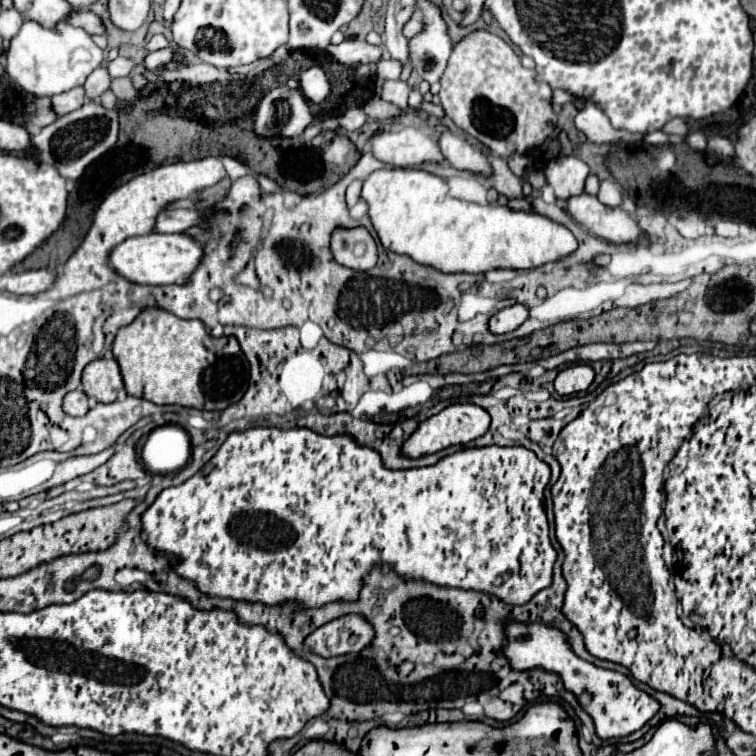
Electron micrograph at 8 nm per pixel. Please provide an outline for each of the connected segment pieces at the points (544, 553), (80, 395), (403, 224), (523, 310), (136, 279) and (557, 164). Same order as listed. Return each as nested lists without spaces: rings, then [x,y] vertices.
[[[251,427],[247,431],[233,431],[219,447],[219,451],[185,483],[163,489],[153,505],[141,513],[141,527],[145,533],[145,543],[159,555],[173,555],[175,561],[171,563],[173,571],[195,583],[195,587],[205,593],[207,597],[231,597],[235,601],[251,601],[281,607],[285,603],[297,603],[305,609],[323,607],[333,601],[357,601],[359,591],[363,587],[365,575],[375,565],[391,565],[395,573],[409,581],[421,579],[425,583],[433,583],[439,587],[457,587],[457,589],[471,589],[499,597],[511,605],[525,605],[535,593],[549,587],[553,581],[553,565],[557,553],[549,541],[549,527],[547,515],[543,509],[543,491],[549,483],[551,469],[545,461],[541,461],[533,451],[513,445],[513,447],[475,447],[475,449],[461,449],[453,455],[439,459],[435,465],[417,467],[417,469],[387,469],[383,465],[381,455],[365,447],[351,437],[351,435],[333,435],[325,437],[313,433],[305,427],[295,429],[277,429],[277,427]]]
[[[75,389],[75,391],[69,391],[63,399],[63,411],[67,415],[73,415],[73,417],[81,417],[89,411],[89,405],[87,405],[87,395],[83,393],[83,389]]]
[[[379,169],[371,173],[365,183],[361,197],[369,205],[371,223],[385,249],[407,255],[421,265],[435,267],[443,273],[487,273],[491,269],[535,269],[545,263],[559,261],[577,249],[575,235],[535,213],[511,211],[501,205],[477,205],[461,201],[449,195],[449,185],[445,179],[431,175],[423,169]]]
[[[515,303],[511,307],[505,307],[501,311],[497,311],[491,321],[489,321],[489,331],[491,333],[511,333],[515,331],[525,319],[529,317],[529,307],[527,305],[521,305],[521,303]]]
[[[149,233],[141,237],[131,237],[117,245],[109,261],[113,269],[123,275],[125,279],[141,285],[183,285],[191,279],[193,271],[203,259],[203,247],[189,235],[185,233]]]
[[[575,155],[557,157],[545,167],[547,183],[555,189],[557,199],[567,199],[575,193],[583,193],[585,179],[589,177],[589,173],[589,165]]]

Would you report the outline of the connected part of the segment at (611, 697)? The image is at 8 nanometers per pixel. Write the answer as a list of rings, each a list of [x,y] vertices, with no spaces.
[[[507,621],[507,637],[509,637],[509,645],[501,653],[509,659],[511,667],[517,671],[543,667],[545,671],[553,671],[553,673],[561,675],[565,687],[571,693],[575,693],[581,707],[593,717],[597,735],[601,739],[631,735],[633,731],[641,729],[659,711],[659,703],[655,699],[651,699],[647,693],[643,693],[641,689],[637,689],[627,675],[611,673],[609,669],[597,667],[597,665],[577,657],[571,651],[571,647],[561,631],[547,629],[539,623],[521,625],[515,621]]]

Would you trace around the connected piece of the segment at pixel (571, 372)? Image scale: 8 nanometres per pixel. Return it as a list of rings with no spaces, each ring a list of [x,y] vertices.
[[[579,363],[579,365],[571,365],[563,371],[559,371],[559,375],[555,377],[555,391],[559,395],[571,395],[571,393],[579,393],[579,391],[585,391],[595,379],[595,371],[585,365],[585,363]]]

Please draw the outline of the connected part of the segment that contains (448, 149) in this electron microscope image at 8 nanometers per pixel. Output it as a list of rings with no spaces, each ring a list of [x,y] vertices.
[[[451,131],[439,133],[439,147],[445,157],[445,161],[459,169],[459,171],[469,171],[475,175],[485,175],[491,177],[491,163],[485,153],[469,145],[463,137],[457,137]]]

